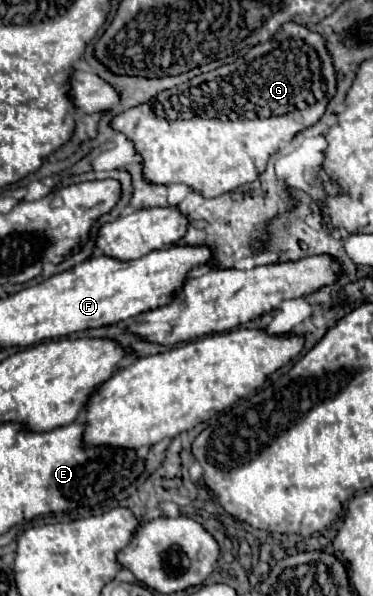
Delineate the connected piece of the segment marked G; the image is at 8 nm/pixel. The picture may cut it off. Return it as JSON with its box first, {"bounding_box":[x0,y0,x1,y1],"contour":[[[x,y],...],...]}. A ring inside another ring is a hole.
{"bounding_box":[112,21,336,197],"contour":[[[290,21],[270,41],[252,47],[238,61],[116,115],[112,127],[134,141],[136,151],[144,157],[148,181],[186,183],[204,197],[218,197],[258,179],[268,159],[284,143],[316,125],[334,99],[336,83],[326,39]]]}

